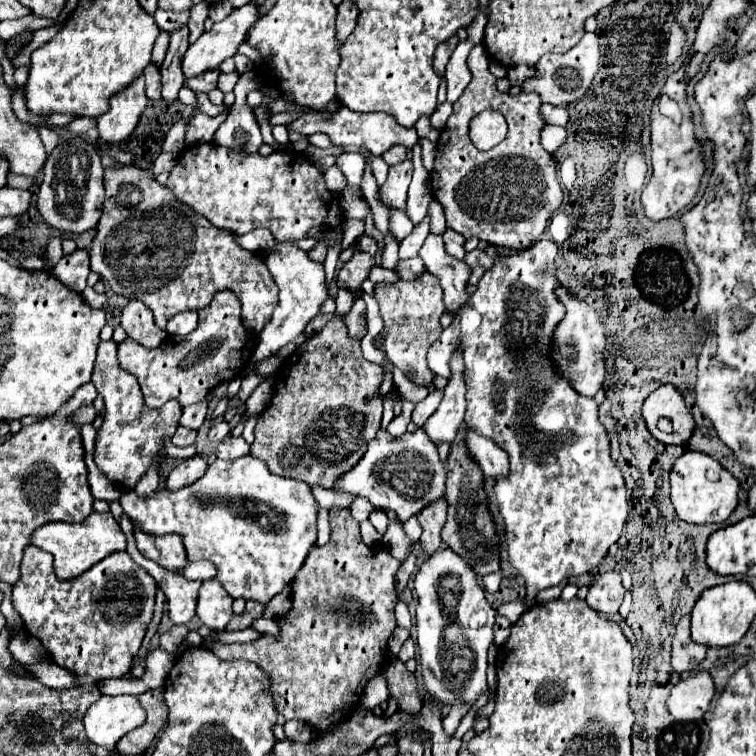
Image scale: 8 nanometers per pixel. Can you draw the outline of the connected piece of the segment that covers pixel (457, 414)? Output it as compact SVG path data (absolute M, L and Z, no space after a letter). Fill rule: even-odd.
M462 352L450 360L450 380L444 388L444 398L438 410L424 424L426 434L436 442L452 442L456 438L458 428L462 426L462 416L466 412L466 378L462 376Z

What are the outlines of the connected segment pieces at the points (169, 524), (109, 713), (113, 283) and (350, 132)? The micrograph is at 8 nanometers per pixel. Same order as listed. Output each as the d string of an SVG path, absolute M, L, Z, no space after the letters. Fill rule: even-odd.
M244 456L234 462L214 460L208 466L206 474L196 480L196 484L180 488L180 492L158 490L154 492L154 496L138 496L134 488L124 488L120 492L120 504L142 532L152 536L178 534L184 542L188 562L210 560L218 570L218 582L232 598L256 600L260 604L270 602L292 582L316 542L318 502L314 500L310 486L302 484L300 480L272 474L262 460L256 460L252 456Z
M102 696L88 708L84 728L90 742L114 748L124 734L142 726L144 720L146 712L136 696Z
M140 166L104 168L104 186L106 202L96 228L96 240L90 250L90 268L100 276L100 280L108 282L112 292L142 300L154 312L158 328L166 330L166 322L174 314L206 308L216 292L230 288L242 302L244 326L254 332L262 332L278 304L278 286L266 268L264 256L240 248L232 232L214 228L202 214L194 212L188 204L182 204L166 186Z
M342 106L338 112L334 112L330 118L324 118L320 114L304 114L302 118L294 120L288 128L310 136L314 132L322 132L326 136L330 136L330 142L336 146L364 146L368 148L374 156L382 156L388 148L392 148L394 144L404 144L406 148L412 148L418 142L418 134L416 128L404 128L400 126L392 116L384 114L384 112L370 112L370 114L360 114L360 112L352 112L346 106Z

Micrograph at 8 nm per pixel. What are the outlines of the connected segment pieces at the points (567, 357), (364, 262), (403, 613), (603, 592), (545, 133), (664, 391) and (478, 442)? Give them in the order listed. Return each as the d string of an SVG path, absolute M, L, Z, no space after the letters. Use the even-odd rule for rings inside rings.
M558 290L558 300L564 304L566 316L558 322L558 328L554 330L554 352L550 352L550 356L554 356L554 364L558 364L558 372L562 372L562 376L570 380L572 388L578 394L594 398L602 390L606 378L604 356L606 356L608 340L604 334L604 320L584 298L576 294Z
M354 250L354 258L344 264L338 272L338 288L348 288L354 298L362 296L362 282L368 278L370 268L374 266L374 258L370 254Z
M398 600L398 604L396 604L396 620L398 620L398 626L408 628L408 630L412 628L412 616L408 612L408 606L402 600Z
M604 572L598 580L590 586L586 602L600 614L612 618L618 614L618 608L624 600L624 586L620 572Z
M546 126L542 130L542 146L550 154L556 154L558 148L566 142L566 138L568 138L568 128L566 126Z
M672 384L654 390L646 398L642 414L652 436L664 444L684 444L694 432L694 416L686 408L682 394L676 392ZM662 418L672 424L672 432L664 432L658 428L658 420Z
M468 432L466 446L468 446L470 454L474 456L474 460L478 462L478 466L482 468L486 478L506 476L510 462L508 462L506 452L502 448L498 448L494 444L494 440L486 440L486 436L478 436L476 432Z

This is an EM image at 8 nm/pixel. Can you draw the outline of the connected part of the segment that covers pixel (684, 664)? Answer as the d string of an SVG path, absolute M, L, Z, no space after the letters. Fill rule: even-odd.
M684 616L676 626L672 644L672 666L676 672L692 672L706 658L708 646L702 646L690 638L690 616Z

